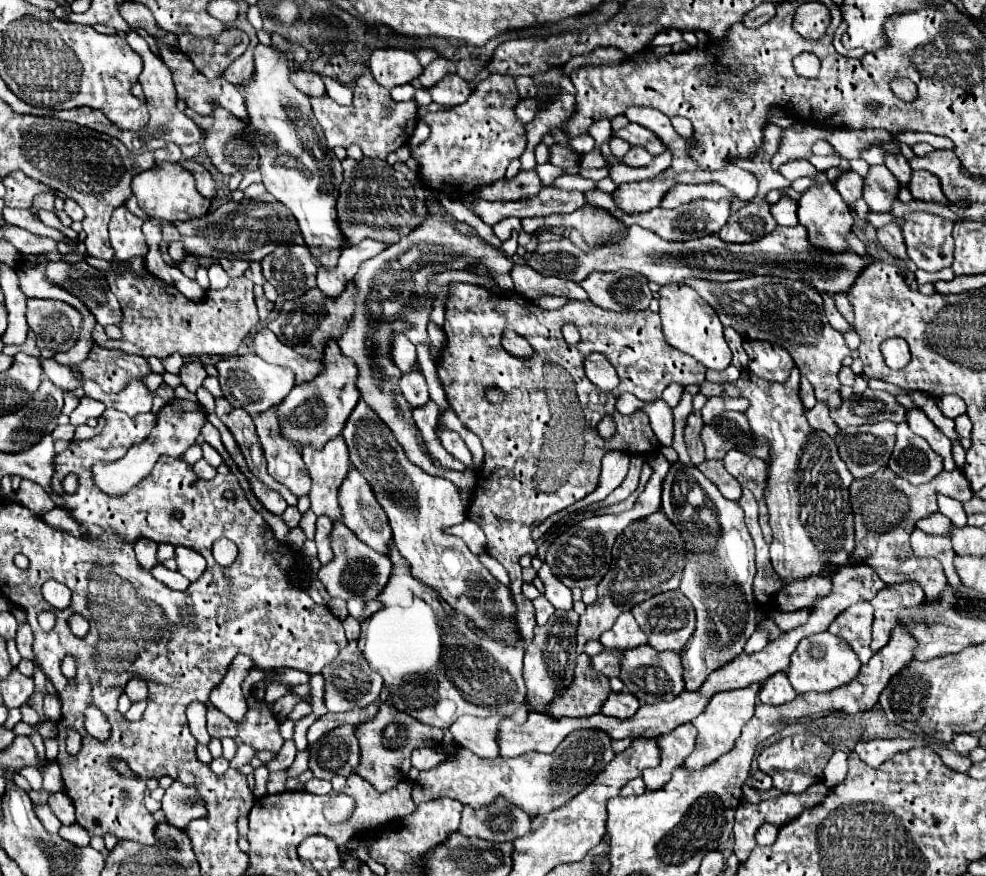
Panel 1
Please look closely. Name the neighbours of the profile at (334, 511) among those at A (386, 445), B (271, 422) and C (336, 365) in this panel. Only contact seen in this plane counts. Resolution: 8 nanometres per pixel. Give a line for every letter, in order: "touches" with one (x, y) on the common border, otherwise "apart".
A: touches (347, 449)
B: touches (306, 470)
C: touches (322, 445)

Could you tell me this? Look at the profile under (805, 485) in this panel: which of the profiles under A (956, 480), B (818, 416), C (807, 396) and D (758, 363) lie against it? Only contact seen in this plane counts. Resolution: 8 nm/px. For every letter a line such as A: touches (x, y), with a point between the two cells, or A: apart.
A: touches (853, 521)
B: touches (816, 428)
C: touches (800, 395)
D: touches (770, 380)

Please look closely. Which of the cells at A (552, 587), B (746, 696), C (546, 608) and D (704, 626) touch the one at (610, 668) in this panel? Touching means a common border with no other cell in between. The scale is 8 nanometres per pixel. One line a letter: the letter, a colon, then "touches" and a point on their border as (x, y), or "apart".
A: apart
B: apart
C: apart
D: apart

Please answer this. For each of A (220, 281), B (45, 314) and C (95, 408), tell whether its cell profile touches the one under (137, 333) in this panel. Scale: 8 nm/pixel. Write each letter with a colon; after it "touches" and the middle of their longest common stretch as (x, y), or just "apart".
A: touches (221, 288)
B: apart
C: apart

